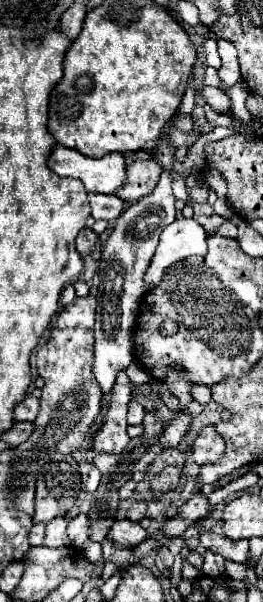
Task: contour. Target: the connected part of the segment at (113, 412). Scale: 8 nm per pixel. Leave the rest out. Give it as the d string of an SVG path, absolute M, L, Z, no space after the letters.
M121 371L113 385L113 397L111 397L111 405L107 411L105 423L101 425L101 429L95 435L93 449L81 451L87 462L91 463L95 455L101 455L101 453L121 455L121 451L129 443L129 435L127 435L127 405L129 405L129 401L131 401L129 377L125 375L125 371Z

